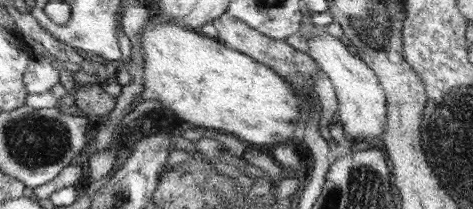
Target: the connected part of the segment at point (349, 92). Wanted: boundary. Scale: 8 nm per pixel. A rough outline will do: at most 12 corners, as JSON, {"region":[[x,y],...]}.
{"region":[[306,32],[309,55],[329,75],[338,121],[351,141],[381,139],[387,95],[349,42]]}

